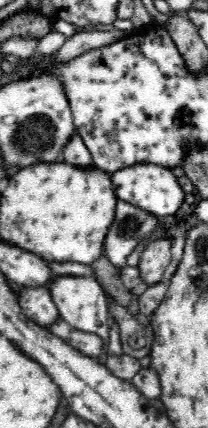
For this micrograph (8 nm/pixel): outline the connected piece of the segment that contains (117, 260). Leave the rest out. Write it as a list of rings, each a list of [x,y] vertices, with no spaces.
[[[116,197],[114,218],[105,233],[103,251],[112,265],[120,269],[126,266],[126,259],[136,247],[146,247],[156,240],[155,233],[161,217]]]

